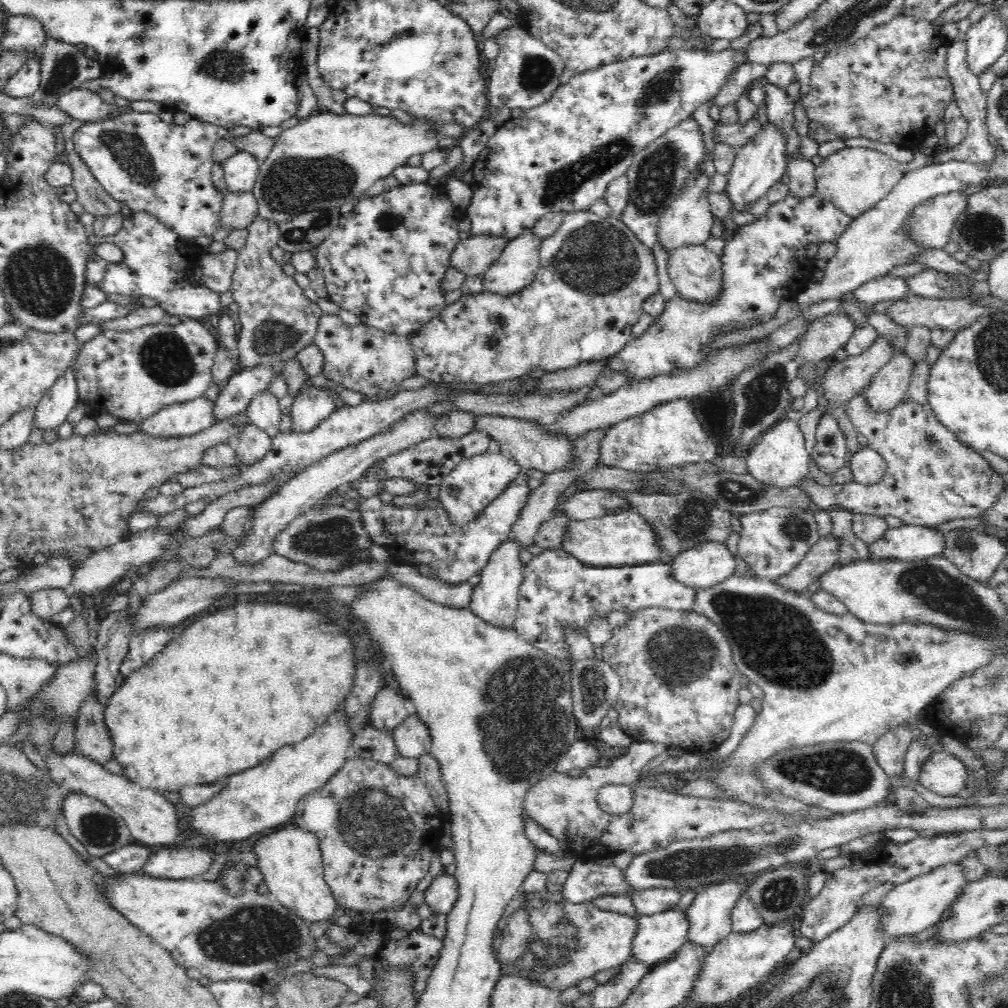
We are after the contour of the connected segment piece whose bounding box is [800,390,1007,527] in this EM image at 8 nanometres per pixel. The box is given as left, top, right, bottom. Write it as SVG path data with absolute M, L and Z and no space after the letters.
M862 390L860 394L854 396L854 400L850 400L846 404L844 410L861 440L885 460L887 472L879 484L869 486L860 485L852 480L848 484L835 484L826 487L810 478L800 488L810 494L813 502L821 508L830 509L834 504L840 503L842 507L846 507L853 513L879 517L892 515L901 519L906 525L936 527L952 520L979 517L996 502L998 494L1002 494L1006 490L1007 485L1002 476L992 469L986 459L958 440L952 431L947 430L937 420L937 416L929 404L918 404L907 397L891 412L876 415L868 410Z

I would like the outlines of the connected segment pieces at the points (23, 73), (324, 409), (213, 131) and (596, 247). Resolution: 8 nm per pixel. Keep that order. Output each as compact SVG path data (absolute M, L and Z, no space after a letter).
M40 56L30 57L26 64L4 85L2 92L12 98L29 97L40 86Z
M309 387L300 391L292 402L292 433L315 430L322 420L336 410L336 395L326 387Z
M128 110L115 119L85 123L77 128L72 140L96 180L116 202L126 204L130 212L152 215L184 240L195 240L200 236L212 237L219 228L224 191L218 190L211 181L215 164L212 151L216 142L228 135L231 135L228 129L193 117L185 124L166 124L160 113Z
M588 208L585 211L568 213L566 218L560 223L558 230L552 236L541 240L539 257L541 264L540 272L536 275L534 282L526 289L508 297L500 297L497 294L485 293L484 291L478 292L478 294L462 295L460 300L453 302L450 306L445 306L434 318L430 319L428 324L424 324L422 328L412 333L412 343L414 343L414 349L416 349L417 375L435 383L458 381L466 383L475 382L483 385L512 380L524 376L539 367L547 373L616 356L632 340L632 326L634 326L638 317L643 313L641 306L644 299L648 298L651 294L656 294L656 291L659 290L657 264L653 250L640 241L634 234L634 231L630 230L622 219L612 216L601 218Z

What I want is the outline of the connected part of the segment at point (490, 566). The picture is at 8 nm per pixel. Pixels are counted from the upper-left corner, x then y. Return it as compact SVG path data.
M513 540L500 544L492 552L488 564L480 569L480 581L473 589L469 609L481 621L496 628L512 629L515 623L519 586L523 575L523 565L520 563L521 547Z

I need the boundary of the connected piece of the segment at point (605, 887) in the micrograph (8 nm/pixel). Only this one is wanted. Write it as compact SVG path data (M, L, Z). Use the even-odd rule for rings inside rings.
M577 858L569 870L562 892L565 900L580 903L604 896L632 897L637 888L615 865L601 866L595 861Z

